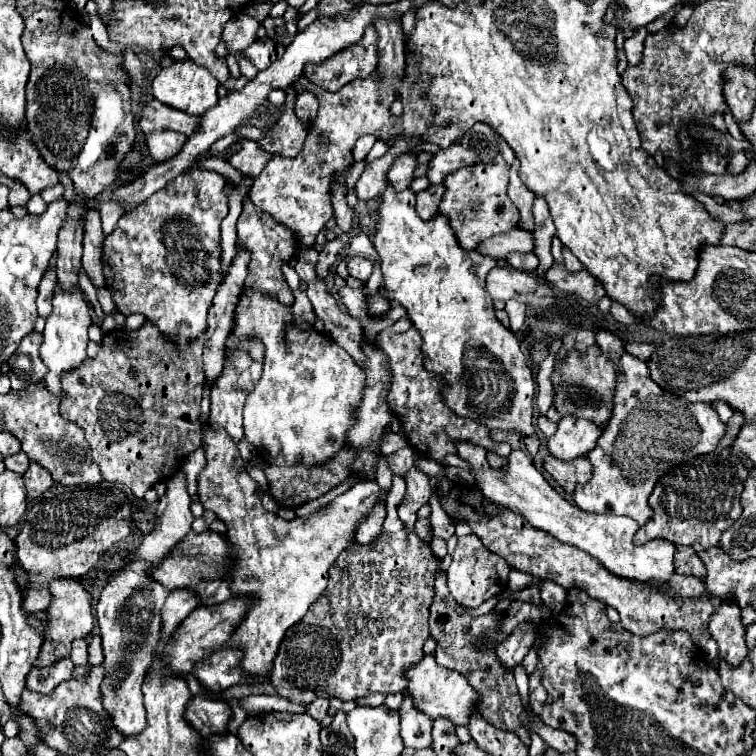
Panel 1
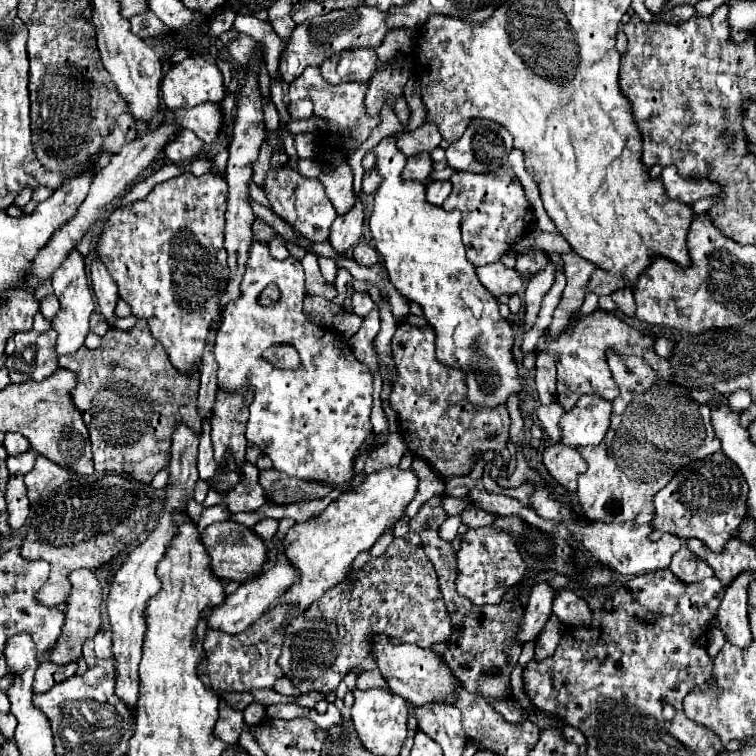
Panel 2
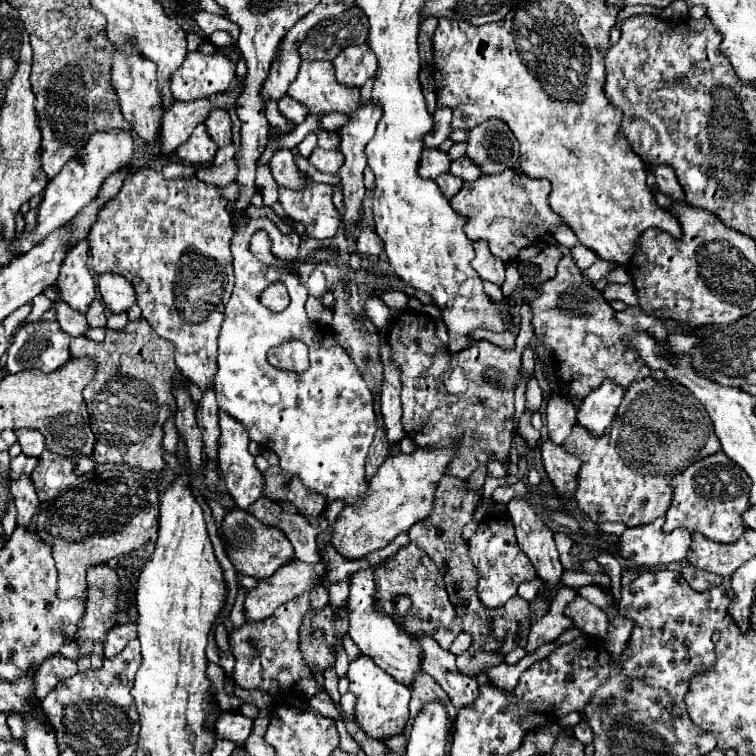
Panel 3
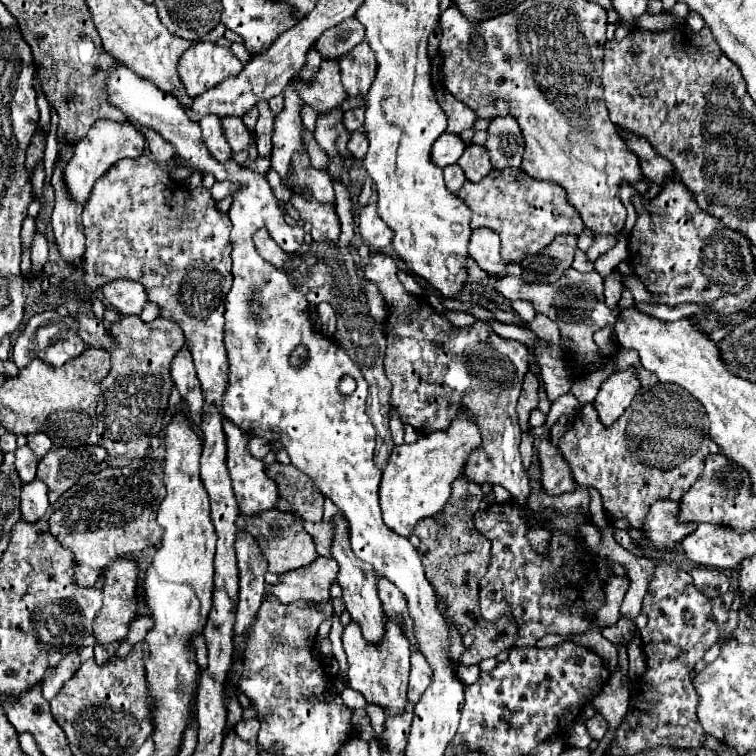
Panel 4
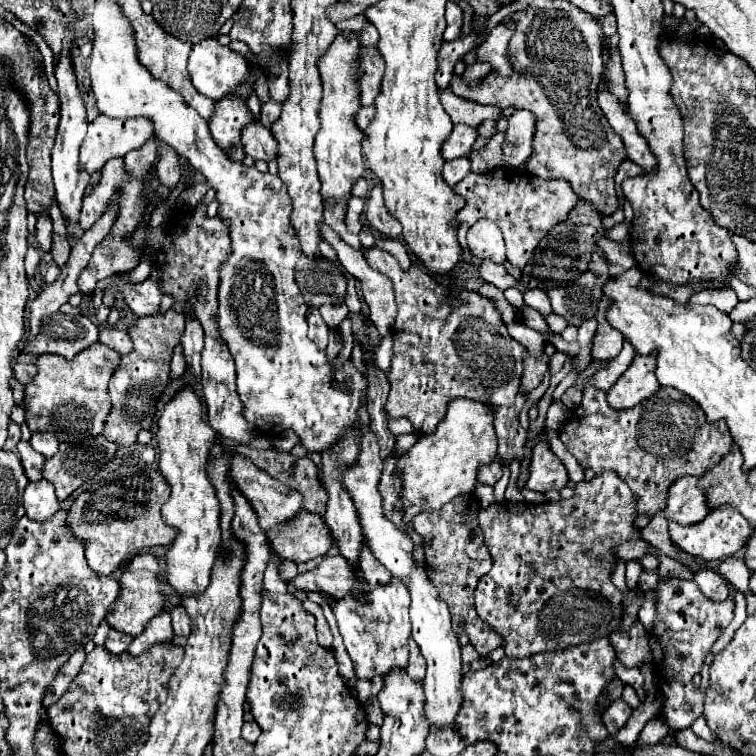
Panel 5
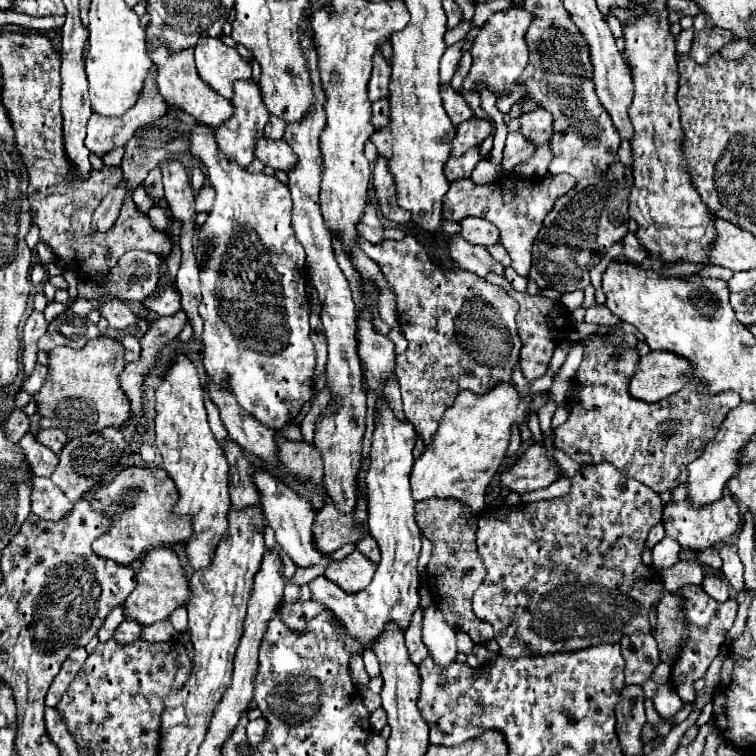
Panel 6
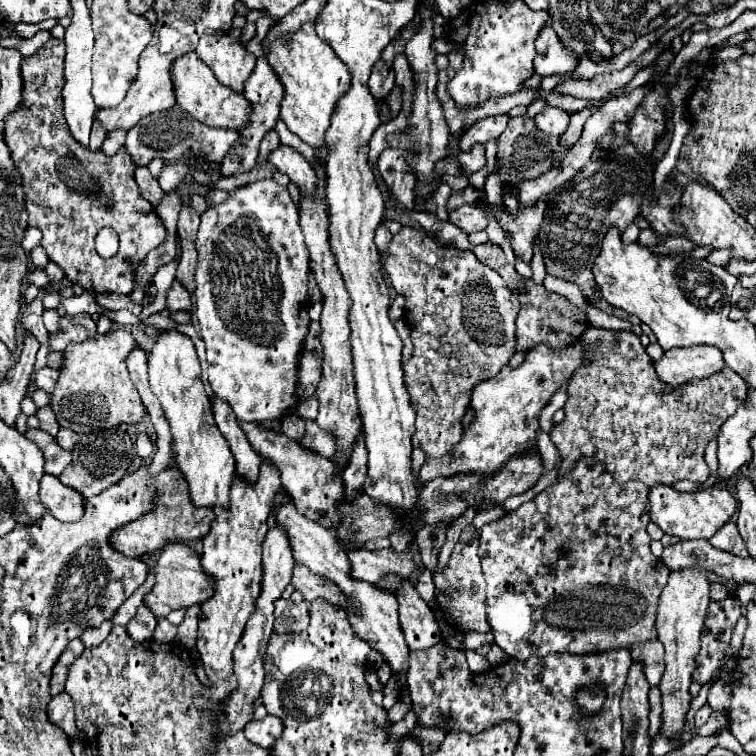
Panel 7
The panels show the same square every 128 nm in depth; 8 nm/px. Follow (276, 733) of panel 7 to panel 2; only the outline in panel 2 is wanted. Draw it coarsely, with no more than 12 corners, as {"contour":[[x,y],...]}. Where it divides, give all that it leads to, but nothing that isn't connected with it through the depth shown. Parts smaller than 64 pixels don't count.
{"contour":[[220,702],[214,726],[222,742],[238,742],[244,726],[242,712]]}

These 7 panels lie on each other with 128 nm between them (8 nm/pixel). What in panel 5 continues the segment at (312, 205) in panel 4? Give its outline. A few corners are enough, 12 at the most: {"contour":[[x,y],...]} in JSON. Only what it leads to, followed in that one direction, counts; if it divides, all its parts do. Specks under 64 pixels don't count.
{"contour":[[324,224],[324,240],[362,284],[370,320],[390,336],[396,298],[388,276],[368,266]]}

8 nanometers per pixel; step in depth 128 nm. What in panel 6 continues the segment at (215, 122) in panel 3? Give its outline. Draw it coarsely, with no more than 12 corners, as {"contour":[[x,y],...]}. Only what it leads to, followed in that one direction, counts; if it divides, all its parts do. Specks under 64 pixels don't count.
{"contour":[[284,140],[256,144],[256,158],[274,170],[292,170],[298,162]]}

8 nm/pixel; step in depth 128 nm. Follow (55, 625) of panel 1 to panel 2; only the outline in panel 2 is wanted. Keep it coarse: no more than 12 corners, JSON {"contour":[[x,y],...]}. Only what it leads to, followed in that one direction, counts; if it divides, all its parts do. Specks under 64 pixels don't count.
{"contour":[[94,570],[70,574],[66,620],[52,662],[82,658],[100,632],[104,590]]}

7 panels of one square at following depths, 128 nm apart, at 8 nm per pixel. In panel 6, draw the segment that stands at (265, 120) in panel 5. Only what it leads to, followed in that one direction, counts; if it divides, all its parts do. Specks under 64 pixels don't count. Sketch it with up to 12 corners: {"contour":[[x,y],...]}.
{"contour":[[272,116],[264,138],[280,140],[286,128],[284,120]]}

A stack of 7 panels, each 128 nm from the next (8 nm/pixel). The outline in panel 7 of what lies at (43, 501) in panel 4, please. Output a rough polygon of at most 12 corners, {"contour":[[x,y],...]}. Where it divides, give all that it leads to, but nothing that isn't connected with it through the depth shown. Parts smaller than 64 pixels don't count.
{"contour":[[46,474],[40,498],[52,516],[76,522],[84,516],[84,496]]}

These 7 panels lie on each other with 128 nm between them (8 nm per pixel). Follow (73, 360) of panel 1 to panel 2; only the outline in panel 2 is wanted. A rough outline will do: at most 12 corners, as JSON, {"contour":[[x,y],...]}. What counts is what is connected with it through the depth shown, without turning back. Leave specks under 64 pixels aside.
{"contour":[[72,250],[54,272],[60,312],[56,352],[72,354],[90,332],[94,296],[84,256]]}

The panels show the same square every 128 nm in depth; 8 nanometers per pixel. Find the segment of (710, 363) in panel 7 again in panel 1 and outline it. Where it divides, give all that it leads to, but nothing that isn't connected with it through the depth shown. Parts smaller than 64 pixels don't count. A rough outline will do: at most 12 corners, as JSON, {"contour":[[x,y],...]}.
{"contour":[[564,416],[548,450],[574,460],[596,446],[600,426]]}

